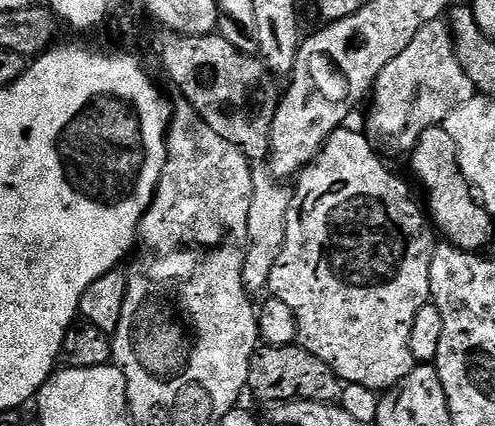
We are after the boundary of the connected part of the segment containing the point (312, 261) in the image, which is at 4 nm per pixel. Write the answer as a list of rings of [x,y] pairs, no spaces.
[[[341,129],[324,142],[324,147],[316,154],[315,159],[300,172],[295,180],[296,192],[291,192],[288,200],[288,212],[286,213],[286,233],[284,234],[284,244],[278,253],[278,261],[274,265],[274,273],[270,273],[270,281],[267,290],[271,298],[282,301],[286,309],[296,322],[296,337],[299,346],[305,347],[314,357],[326,361],[330,369],[345,384],[354,386],[365,386],[377,393],[389,391],[394,385],[398,385],[403,379],[411,373],[414,360],[410,353],[410,325],[414,325],[414,316],[418,314],[418,309],[426,305],[432,298],[430,289],[430,265],[432,264],[432,253],[434,242],[432,243],[433,228],[429,220],[408,200],[408,191],[399,183],[398,180],[392,179],[390,172],[384,168],[384,163],[368,148],[369,138],[356,131]]]

